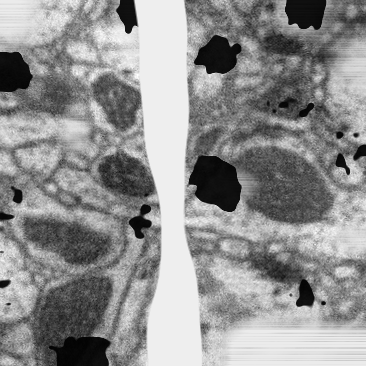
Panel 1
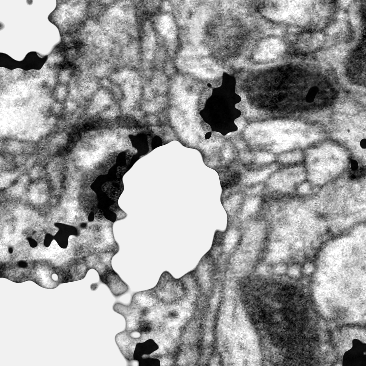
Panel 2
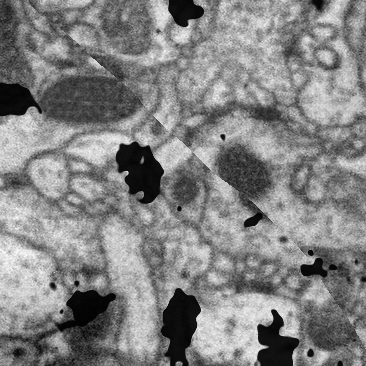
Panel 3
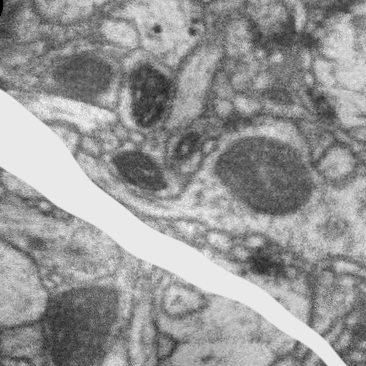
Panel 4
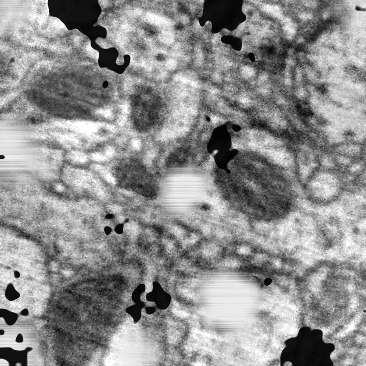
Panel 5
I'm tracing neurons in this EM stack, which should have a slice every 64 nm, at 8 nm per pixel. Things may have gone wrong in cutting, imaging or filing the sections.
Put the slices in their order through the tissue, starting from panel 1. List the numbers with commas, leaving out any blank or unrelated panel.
1, 4, 5, 2, 3

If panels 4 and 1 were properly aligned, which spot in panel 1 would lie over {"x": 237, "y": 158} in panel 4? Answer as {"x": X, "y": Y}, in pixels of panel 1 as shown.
{"x": 251, "y": 166}

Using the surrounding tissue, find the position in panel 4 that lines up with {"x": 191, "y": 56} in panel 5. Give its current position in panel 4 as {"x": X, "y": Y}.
{"x": 203, "y": 41}

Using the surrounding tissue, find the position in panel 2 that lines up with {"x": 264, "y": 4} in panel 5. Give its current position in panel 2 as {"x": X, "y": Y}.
{"x": 101, "y": 4}

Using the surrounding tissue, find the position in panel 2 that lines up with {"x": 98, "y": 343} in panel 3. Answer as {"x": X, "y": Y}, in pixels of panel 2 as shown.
{"x": 277, "y": 331}

